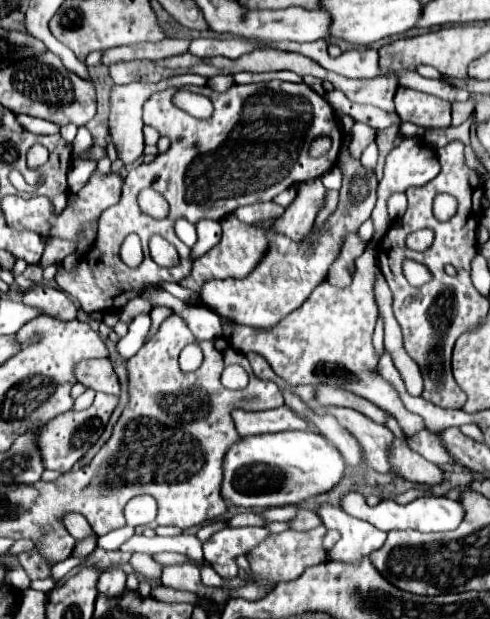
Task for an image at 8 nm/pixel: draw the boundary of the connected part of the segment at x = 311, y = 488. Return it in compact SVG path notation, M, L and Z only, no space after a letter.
M281 431L243 437L225 455L221 495L233 505L249 509L301 503L331 491L345 477L345 461L337 447L315 431Z

